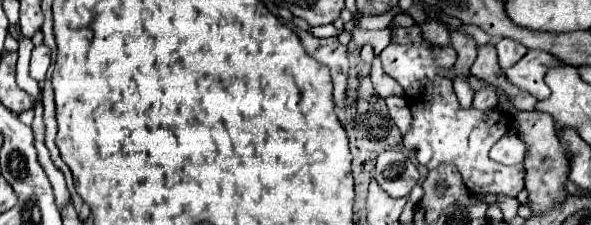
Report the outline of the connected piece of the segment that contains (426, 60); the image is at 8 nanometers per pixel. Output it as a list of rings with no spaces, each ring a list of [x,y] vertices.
[[[419,40],[405,46],[389,44],[379,58],[383,70],[401,84],[403,96],[409,102],[413,122],[403,134],[403,146],[415,154],[415,160],[427,170],[433,170],[439,164],[455,164],[463,176],[463,184],[475,194],[491,192],[517,198],[523,190],[523,164],[503,166],[489,158],[491,146],[505,134],[505,126],[511,126],[511,116],[503,116],[499,108],[479,112],[475,108],[459,106],[451,80],[441,72],[455,64],[457,52],[451,46],[435,46],[427,40]]]

